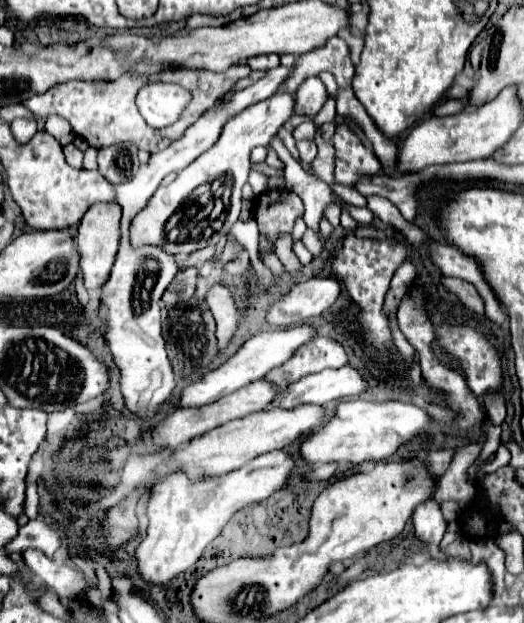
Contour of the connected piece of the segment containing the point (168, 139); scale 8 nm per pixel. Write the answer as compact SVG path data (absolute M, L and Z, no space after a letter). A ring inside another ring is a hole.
M123 74L121 78L117 78L117 82L67 82L61 86L53 86L53 90L45 94L35 94L33 98L29 98L29 102L23 102L23 106L31 110L35 118L47 118L51 114L63 116L65 120L69 120L75 134L85 138L87 144L91 146L99 148L117 142L135 142L139 150L155 154L159 150L165 150L165 146L173 144L173 140L181 138L181 134L197 120L189 118L189 106L187 106L179 122L175 122L173 126L167 126L163 130L153 130L151 126L147 126L145 120L137 116L135 94L143 84L151 80L153 80L151 76L145 78L145 76Z

